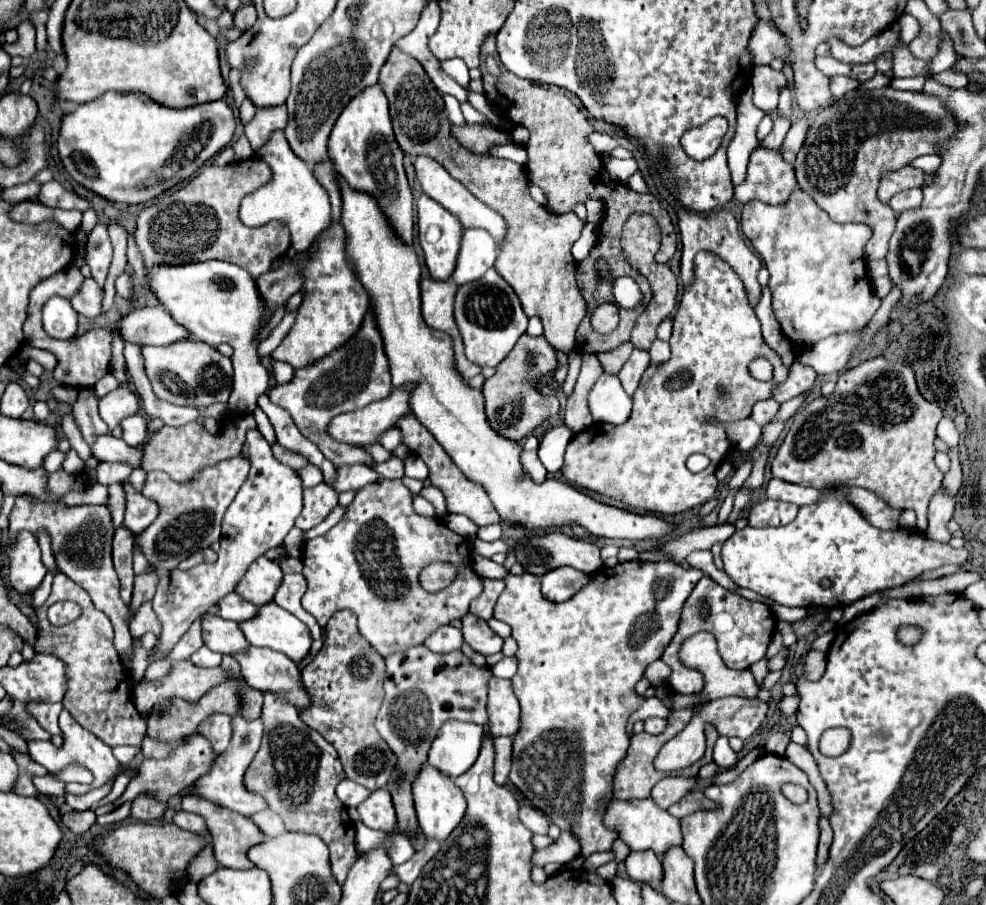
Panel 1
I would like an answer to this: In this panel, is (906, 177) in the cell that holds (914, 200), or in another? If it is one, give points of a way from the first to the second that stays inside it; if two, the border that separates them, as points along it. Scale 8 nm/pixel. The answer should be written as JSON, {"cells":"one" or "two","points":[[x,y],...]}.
{"cells":"two","points":[[887,203],[896,193],[899,193],[900,191],[908,190],[911,188],[923,188]]}

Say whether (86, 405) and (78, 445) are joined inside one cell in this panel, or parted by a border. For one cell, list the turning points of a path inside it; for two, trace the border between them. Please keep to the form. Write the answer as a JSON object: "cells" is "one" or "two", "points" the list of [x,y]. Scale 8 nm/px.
{"cells":"two","points":[[71,412],[84,441],[91,446]]}

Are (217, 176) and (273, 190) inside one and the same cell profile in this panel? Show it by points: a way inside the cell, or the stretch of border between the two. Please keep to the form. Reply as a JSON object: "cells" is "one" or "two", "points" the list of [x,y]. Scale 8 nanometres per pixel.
{"cells":"two","points":[[261,159],[270,168],[271,179],[263,187],[254,191],[254,193],[244,197],[239,210]]}

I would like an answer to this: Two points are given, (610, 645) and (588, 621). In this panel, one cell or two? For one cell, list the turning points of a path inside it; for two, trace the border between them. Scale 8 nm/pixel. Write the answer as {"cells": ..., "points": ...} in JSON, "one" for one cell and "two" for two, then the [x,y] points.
{"cells":"one","points":[[605,632]]}

